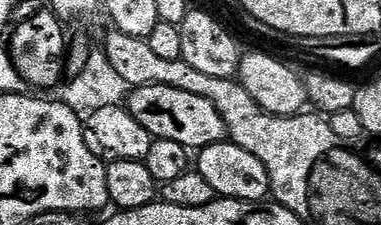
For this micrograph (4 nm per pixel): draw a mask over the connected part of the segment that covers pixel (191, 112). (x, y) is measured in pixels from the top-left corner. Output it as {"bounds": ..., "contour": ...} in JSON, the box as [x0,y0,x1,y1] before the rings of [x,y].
{"bounds":[125,84,227,150],"contour":[[[160,84],[131,88],[129,94],[131,97],[125,100],[129,114],[133,114],[133,118],[137,118],[137,122],[141,122],[154,139],[181,142],[181,146],[200,150],[223,142],[227,136],[225,122],[209,98],[200,98],[198,94],[189,94],[189,90]]]}

